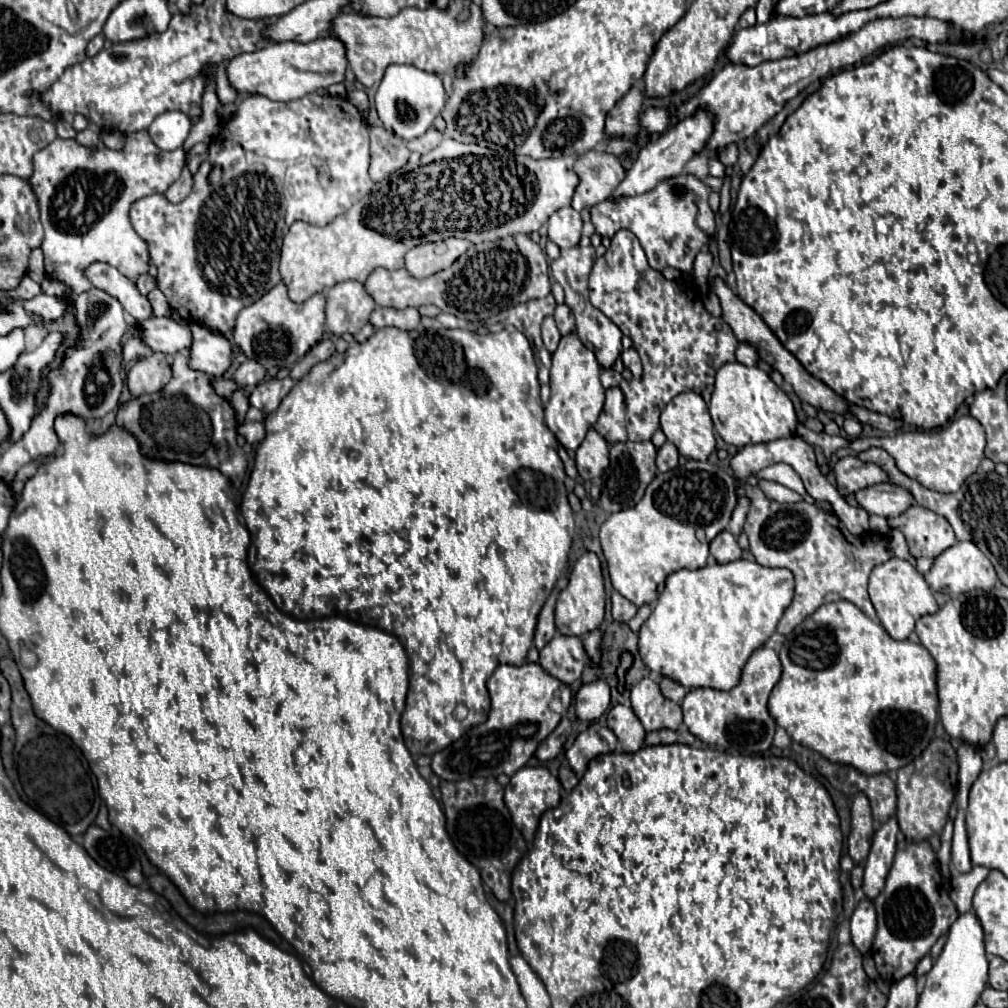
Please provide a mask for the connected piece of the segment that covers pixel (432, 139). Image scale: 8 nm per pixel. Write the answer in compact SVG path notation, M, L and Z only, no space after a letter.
M431 128L431 130L425 132L421 138L415 138L413 142L407 142L407 146L409 146L409 150L413 150L413 152L427 154L427 152L431 152L435 146L439 146L441 138L443 138L443 134L441 134L439 130L435 130L435 128Z

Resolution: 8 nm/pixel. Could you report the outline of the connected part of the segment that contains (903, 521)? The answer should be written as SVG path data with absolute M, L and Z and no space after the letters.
M909 506L903 514L889 516L887 524L889 528L905 534L909 554L913 558L935 558L957 542L949 522L945 522L945 518L933 510L925 510L923 506Z

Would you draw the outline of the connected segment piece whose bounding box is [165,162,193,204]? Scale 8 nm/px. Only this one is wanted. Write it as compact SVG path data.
M185 162L183 172L181 172L181 178L175 180L175 182L167 188L165 196L167 196L169 202L177 204L177 202L181 202L181 200L191 192L191 186L193 186L193 174L189 172L189 162Z

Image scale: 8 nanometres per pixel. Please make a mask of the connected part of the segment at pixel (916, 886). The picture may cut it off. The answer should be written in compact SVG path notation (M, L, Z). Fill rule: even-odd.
M899 838L893 866L883 892L873 900L877 910L877 936L873 942L873 958L879 976L895 984L915 972L917 962L931 950L941 934L959 918L955 904L949 898L947 884L939 872L935 852L927 840L909 842Z

